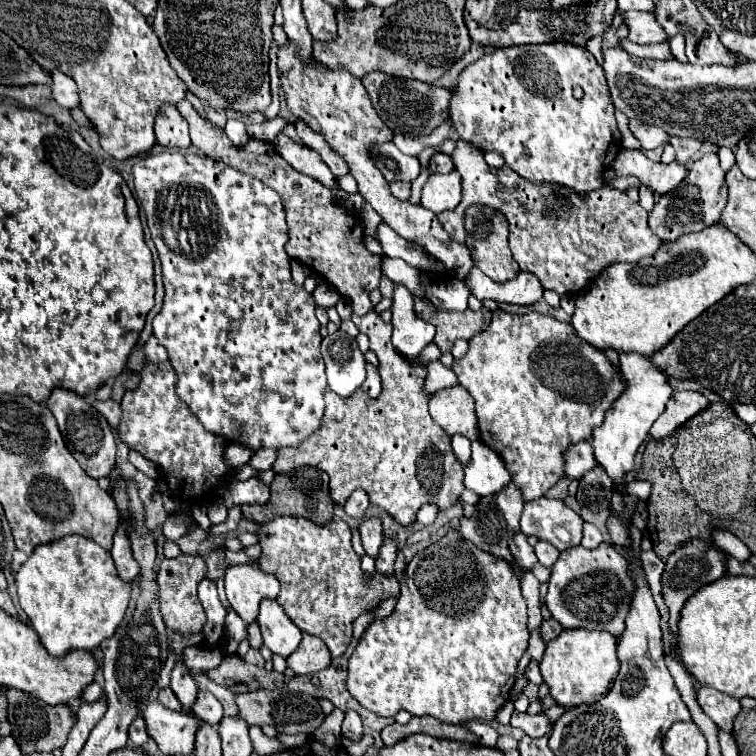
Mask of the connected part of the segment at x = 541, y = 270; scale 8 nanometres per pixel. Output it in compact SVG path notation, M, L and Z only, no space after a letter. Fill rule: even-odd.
M458 140L456 150L452 152L452 162L454 168L462 174L462 202L454 210L444 210L438 214L438 220L442 228L450 234L450 238L460 244L466 242L464 220L466 220L466 210L470 206L482 204L500 210L510 224L510 250L520 270L536 274L546 290L554 290L560 296L578 294L590 284L590 280L594 280L610 264L638 262L640 258L654 256L662 244L660 238L656 238L656 234L648 226L648 212L640 206L634 206L634 202L628 198L626 192L616 190L608 184L602 186L602 190L594 190L590 194L580 194L562 184L546 184L546 182L532 184L526 182L524 178L518 178L518 174L514 174L514 170L510 170L508 166L502 166L498 170L490 168L484 162L482 152L462 140Z

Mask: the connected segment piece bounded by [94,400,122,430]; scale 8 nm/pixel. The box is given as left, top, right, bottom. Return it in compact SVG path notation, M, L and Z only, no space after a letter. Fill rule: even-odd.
M106 400L106 402L94 402L94 408L100 410L100 414L106 416L106 420L110 422L110 426L116 430L118 424L120 424L120 418L122 418L122 406L114 400Z

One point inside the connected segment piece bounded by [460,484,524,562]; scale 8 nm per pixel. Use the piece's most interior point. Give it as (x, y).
(496, 521)

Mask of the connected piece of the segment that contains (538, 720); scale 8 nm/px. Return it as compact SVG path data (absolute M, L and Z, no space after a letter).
M516 710L512 714L510 723L516 728L522 728L532 738L540 738L540 736L552 734L552 726L554 726L554 722L550 722L550 718L546 718L546 714L530 716L530 714L520 714Z

